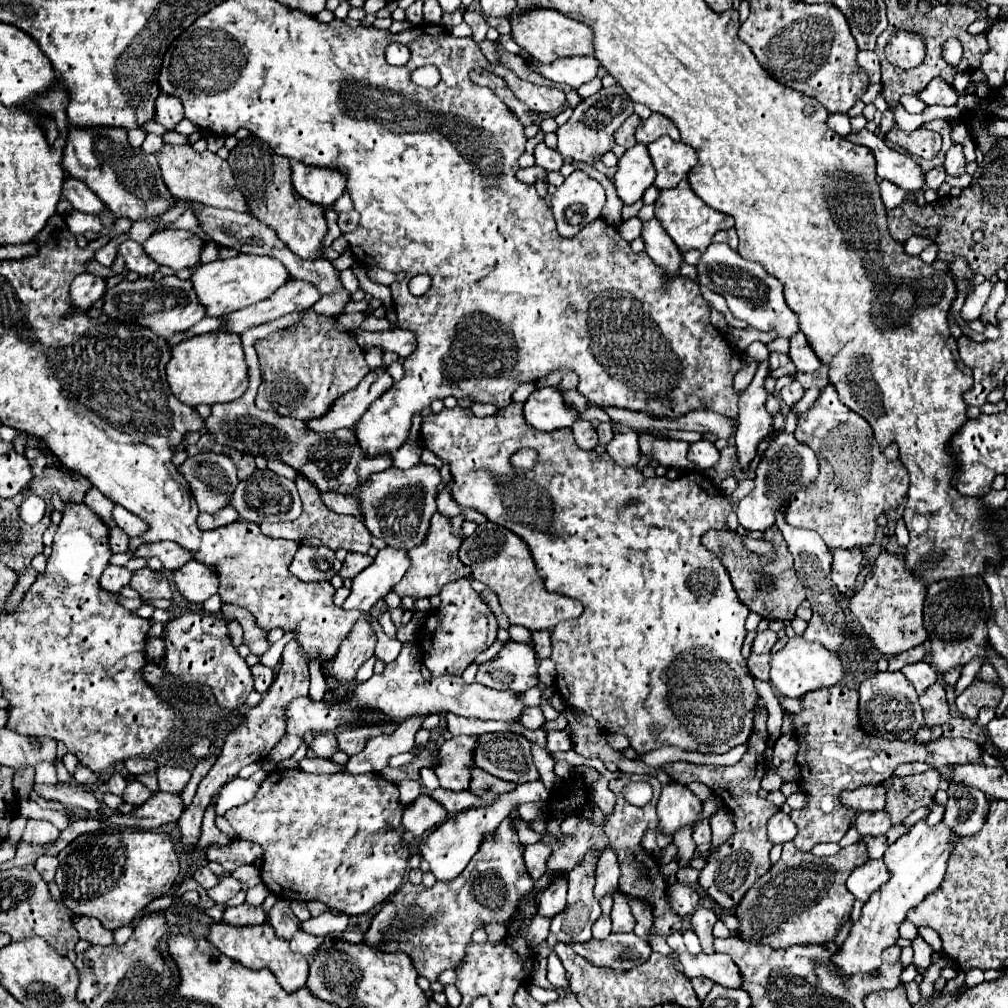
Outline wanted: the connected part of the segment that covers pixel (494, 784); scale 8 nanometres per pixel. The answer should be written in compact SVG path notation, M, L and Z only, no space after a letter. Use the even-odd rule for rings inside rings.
M478 767L472 769L472 787L470 787L470 791L476 793L488 805L494 801L496 795L500 795L504 791L512 791L512 789L516 789L516 785L512 781L496 779L494 775L488 775L486 771L482 771Z

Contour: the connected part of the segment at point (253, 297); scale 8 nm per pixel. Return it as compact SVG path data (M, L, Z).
M242 253L232 259L216 259L212 263L202 263L196 267L196 271L190 277L190 283L194 287L194 293L204 305L208 317L224 317L228 313L240 311L244 307L250 307L266 297L270 297L280 285L284 285L288 279L288 271L284 265L272 257L262 255L248 255Z

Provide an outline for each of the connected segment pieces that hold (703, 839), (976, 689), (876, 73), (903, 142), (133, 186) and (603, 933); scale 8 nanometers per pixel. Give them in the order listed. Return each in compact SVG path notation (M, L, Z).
M702 819L696 827L694 827L694 843L702 845L702 843L710 843L712 837L712 829L710 829L710 821Z
M974 681L958 699L956 707L966 717L976 721L982 707L996 707L1002 699L1002 687L996 683Z
M860 51L858 53L858 63L868 71L870 83L880 81L880 61L878 61L878 55L874 51Z
M894 123L894 127L890 129L894 131L896 135L884 135L890 143L894 145L900 145L904 151L908 151L910 155L916 155L916 157L922 157L922 159L934 159L936 153L940 151L940 135L936 131L928 131L928 129L916 129L912 133L904 133L900 135L900 127Z
M74 127L66 131L62 169L68 177L84 181L114 213L130 221L152 221L174 207L172 193L162 181L156 157L142 147L128 143L128 129L122 127Z
M600 915L596 921L594 921L594 925L592 925L592 935L596 937L596 939L604 939L604 937L608 937L610 935L610 915Z

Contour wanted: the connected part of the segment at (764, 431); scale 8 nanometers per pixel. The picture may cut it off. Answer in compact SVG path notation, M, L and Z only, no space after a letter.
M768 361L760 362L752 383L748 385L748 389L740 393L738 431L734 439L742 469L746 469L748 461L754 459L756 447L762 441L762 437L766 437L772 431L772 417L766 411L766 399L770 393L764 387L769 368Z

